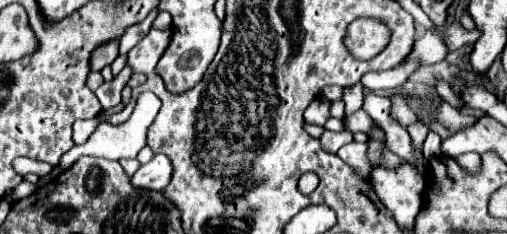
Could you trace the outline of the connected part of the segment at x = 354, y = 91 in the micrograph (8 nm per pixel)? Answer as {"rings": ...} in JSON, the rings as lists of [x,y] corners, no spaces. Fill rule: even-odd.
{"rings":[[[359,82],[355,86],[344,89],[342,100],[345,102],[345,109],[348,109],[348,115],[362,107],[363,88]]]}

